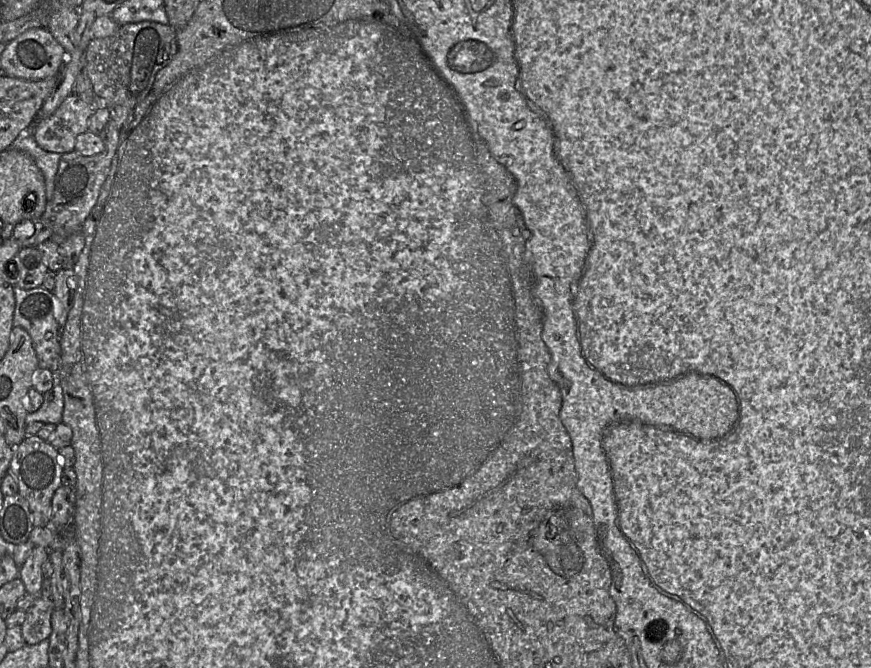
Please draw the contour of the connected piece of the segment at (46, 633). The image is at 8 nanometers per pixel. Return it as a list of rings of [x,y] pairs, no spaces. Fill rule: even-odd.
[[[37,596],[26,611],[26,619],[21,625],[26,644],[34,645],[50,637],[52,632],[51,616],[54,609],[52,598]]]

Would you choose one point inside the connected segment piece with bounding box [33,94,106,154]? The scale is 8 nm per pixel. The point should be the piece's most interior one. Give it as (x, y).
(57, 133)

